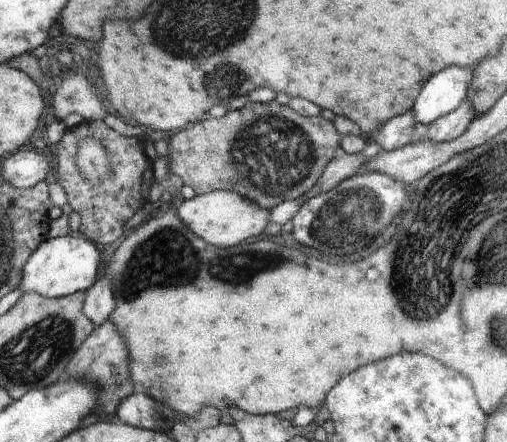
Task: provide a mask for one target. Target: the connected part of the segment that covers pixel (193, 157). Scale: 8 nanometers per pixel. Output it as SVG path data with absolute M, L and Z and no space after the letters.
M271 101L271 103L247 103L243 107L243 113L239 109L231 113L226 113L220 118L206 117L203 121L190 125L186 130L180 130L180 132L174 133L171 136L169 156L175 161L175 165L179 169L179 171L173 171L175 173L174 175L181 175L185 179L186 185L194 188L197 194L201 195L217 190L233 191L247 199L253 200L253 203L257 203L259 207L272 210L279 205L279 201L283 203L283 201L299 199L299 197L311 190L319 182L321 174L328 167L328 163L335 157L335 151L337 149L339 149L339 133L335 131L335 127L333 127L331 121L325 121L323 117L315 117L315 119L313 117L303 117L303 115L297 115L297 112L293 111L293 109L281 107L277 101Z

